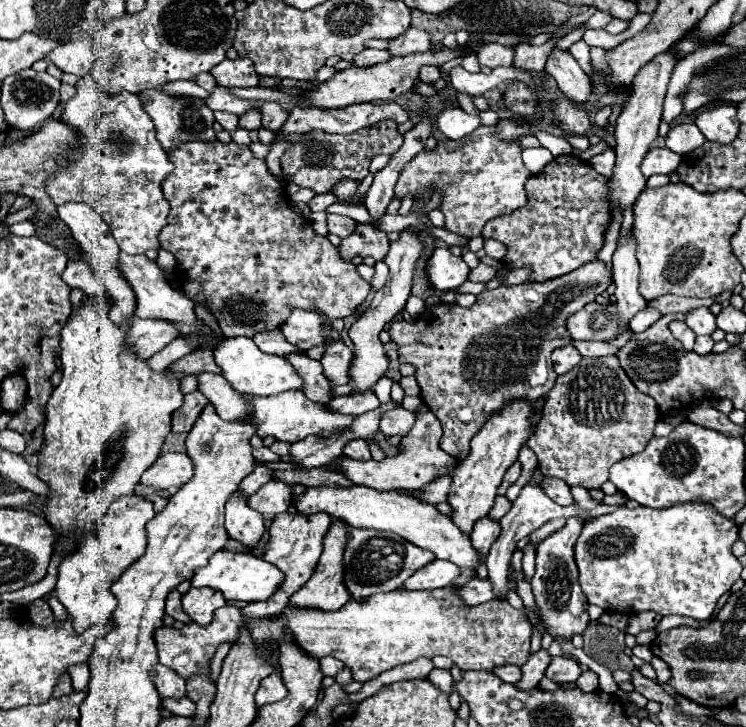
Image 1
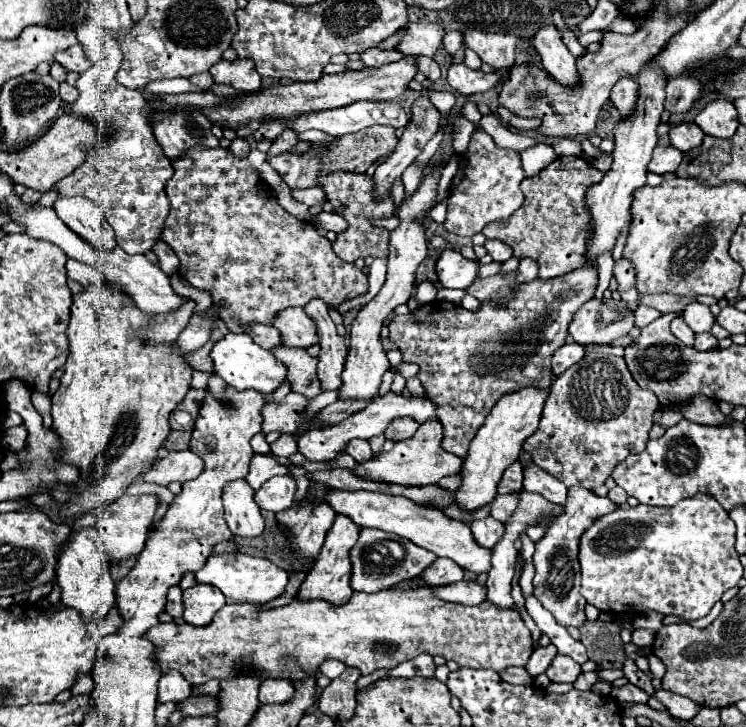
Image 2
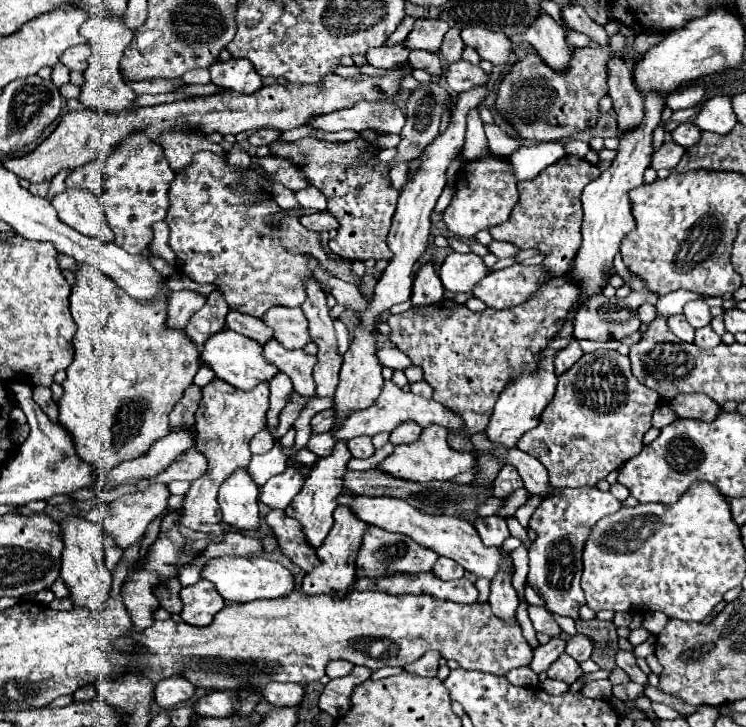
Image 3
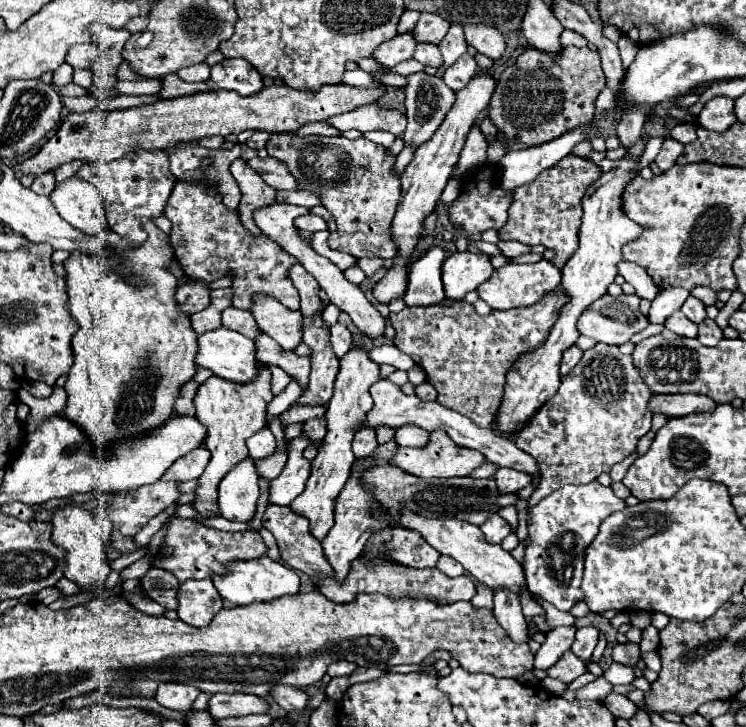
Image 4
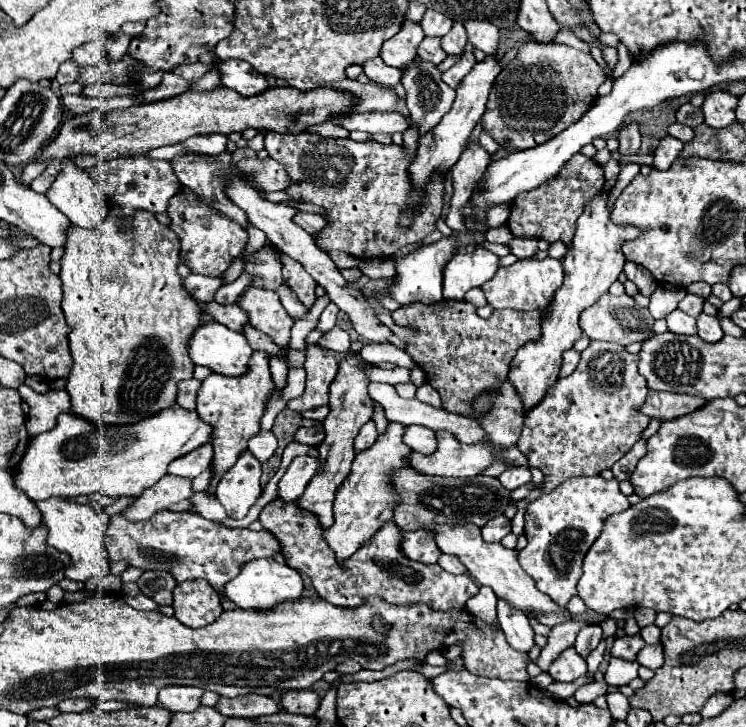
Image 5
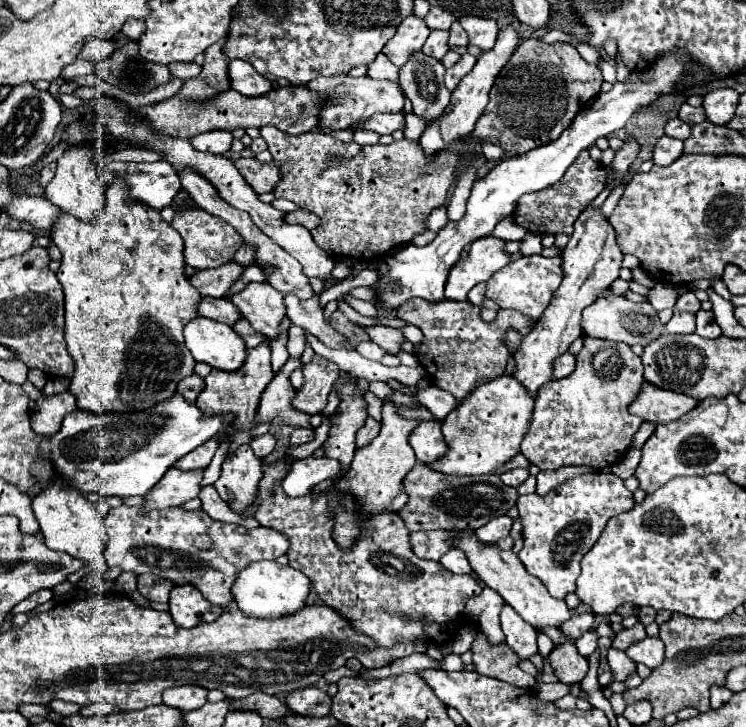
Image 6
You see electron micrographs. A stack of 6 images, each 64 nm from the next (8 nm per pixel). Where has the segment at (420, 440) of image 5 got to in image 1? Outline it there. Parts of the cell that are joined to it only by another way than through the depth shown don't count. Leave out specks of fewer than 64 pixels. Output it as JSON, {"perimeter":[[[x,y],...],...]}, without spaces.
{"perimeter":[[[396,408],[392,412],[386,412],[380,422],[380,430],[384,436],[406,436],[412,430],[412,424],[416,422],[416,414],[404,408]]]}

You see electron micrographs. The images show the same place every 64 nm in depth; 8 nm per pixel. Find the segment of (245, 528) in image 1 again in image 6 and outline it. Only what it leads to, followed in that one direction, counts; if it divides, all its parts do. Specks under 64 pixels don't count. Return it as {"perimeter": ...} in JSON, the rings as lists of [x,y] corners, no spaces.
{"perimeter":[[[242,444],[236,452],[228,452],[224,458],[220,478],[214,482],[218,494],[238,514],[252,504],[258,482],[262,478],[262,460],[252,452],[250,444]]]}

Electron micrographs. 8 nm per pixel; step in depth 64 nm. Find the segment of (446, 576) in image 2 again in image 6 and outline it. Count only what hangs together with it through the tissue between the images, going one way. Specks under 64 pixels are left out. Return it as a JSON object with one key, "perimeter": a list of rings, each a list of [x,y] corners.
{"perimeter":[[[458,548],[448,550],[448,552],[442,556],[440,564],[442,564],[444,568],[448,568],[450,572],[454,572],[454,574],[472,574],[472,566],[468,564],[468,560],[464,560],[464,552],[460,552]]]}

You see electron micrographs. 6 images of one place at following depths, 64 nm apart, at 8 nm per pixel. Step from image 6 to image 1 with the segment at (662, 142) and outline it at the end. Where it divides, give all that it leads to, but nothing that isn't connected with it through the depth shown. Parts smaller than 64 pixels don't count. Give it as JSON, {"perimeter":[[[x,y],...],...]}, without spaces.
{"perimeter":[[[652,148],[642,162],[642,174],[646,178],[650,178],[654,174],[672,174],[672,172],[676,172],[680,162],[682,162],[682,156],[676,156],[672,150]]]}

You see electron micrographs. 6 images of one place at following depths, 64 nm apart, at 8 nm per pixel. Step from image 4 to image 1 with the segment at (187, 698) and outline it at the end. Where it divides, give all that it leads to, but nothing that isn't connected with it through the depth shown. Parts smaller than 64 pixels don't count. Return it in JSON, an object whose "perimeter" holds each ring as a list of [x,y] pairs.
{"perimeter":[[[162,664],[154,666],[156,678],[154,684],[160,692],[160,698],[184,698],[186,696],[186,680],[172,672],[172,668],[164,668]]]}

